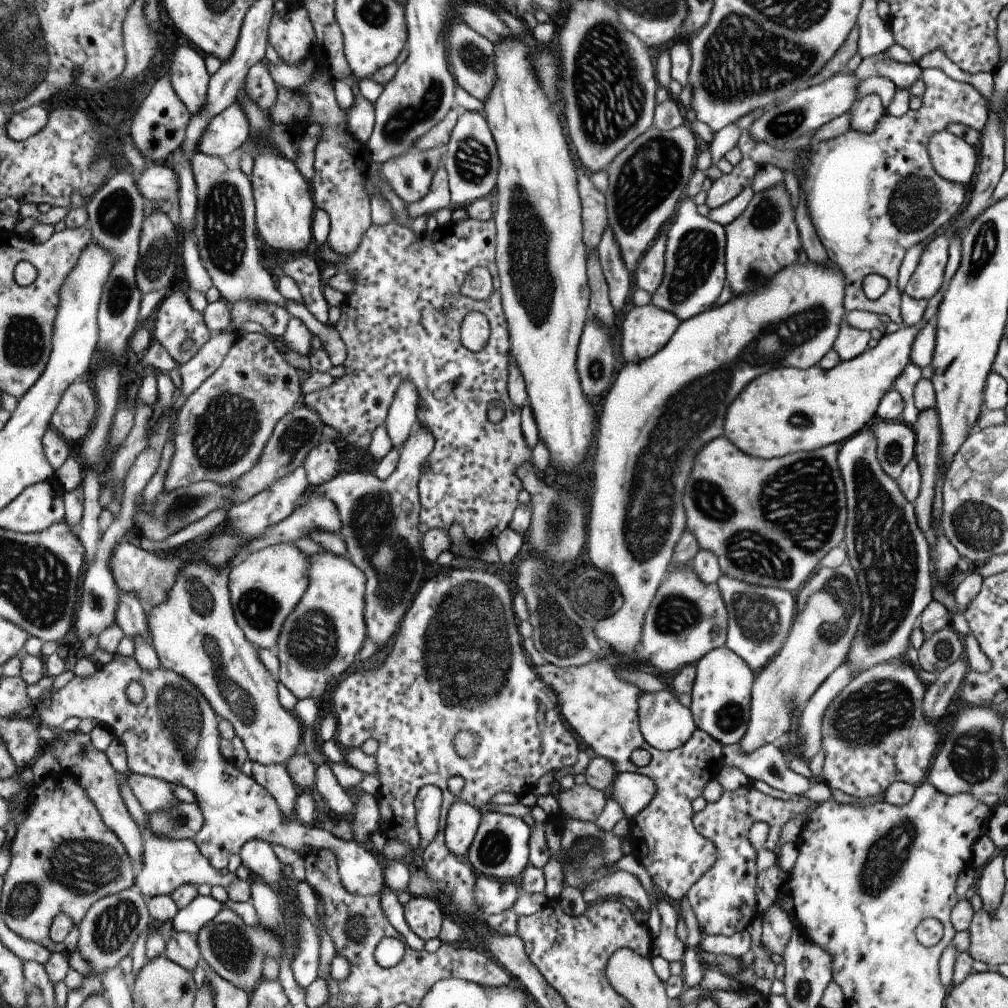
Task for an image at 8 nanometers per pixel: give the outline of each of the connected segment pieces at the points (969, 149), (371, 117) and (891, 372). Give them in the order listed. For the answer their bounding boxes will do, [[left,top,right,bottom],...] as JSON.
[[927,130,977,188],[349,94,377,146],[723,320,923,458]]

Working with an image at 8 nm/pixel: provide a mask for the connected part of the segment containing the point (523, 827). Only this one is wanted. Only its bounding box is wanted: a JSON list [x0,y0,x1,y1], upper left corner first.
[467,812,531,882]

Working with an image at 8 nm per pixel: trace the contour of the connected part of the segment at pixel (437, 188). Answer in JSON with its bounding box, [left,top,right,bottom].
[409,160,453,218]

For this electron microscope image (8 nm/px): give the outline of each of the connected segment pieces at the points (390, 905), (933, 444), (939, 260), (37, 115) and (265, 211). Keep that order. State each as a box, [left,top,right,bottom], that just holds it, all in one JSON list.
[[379,888,427,950],[911,408,941,536],[903,232,949,300],[7,106,51,142],[251,142,319,254]]

